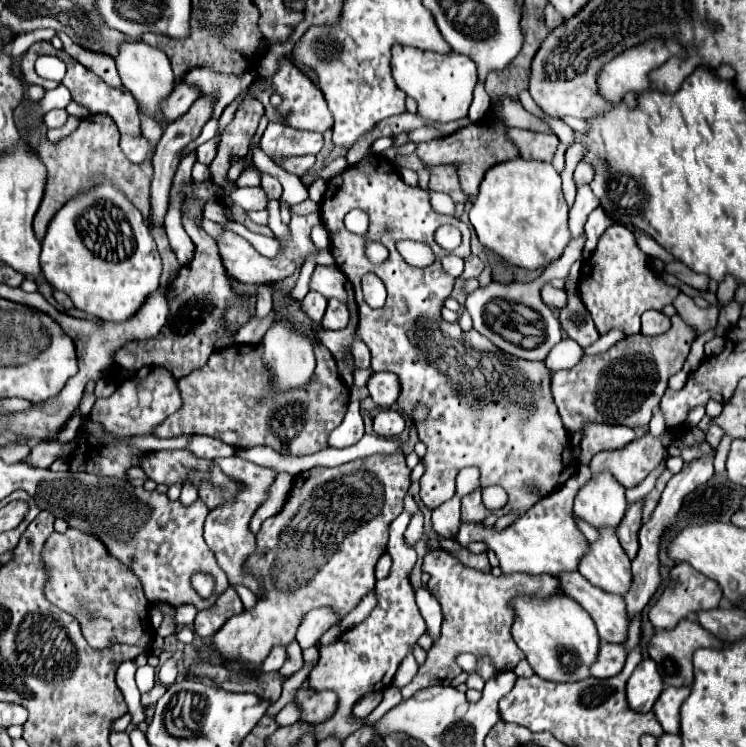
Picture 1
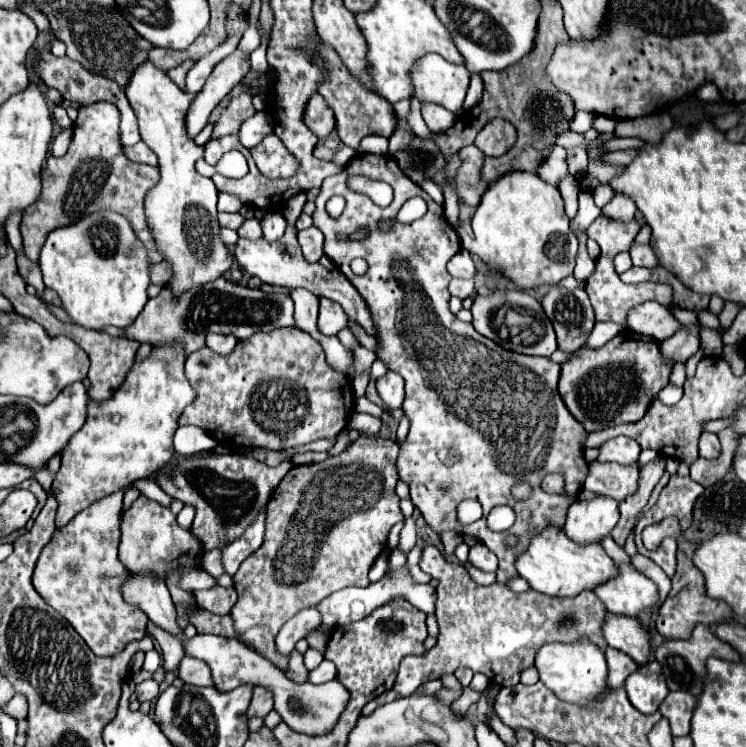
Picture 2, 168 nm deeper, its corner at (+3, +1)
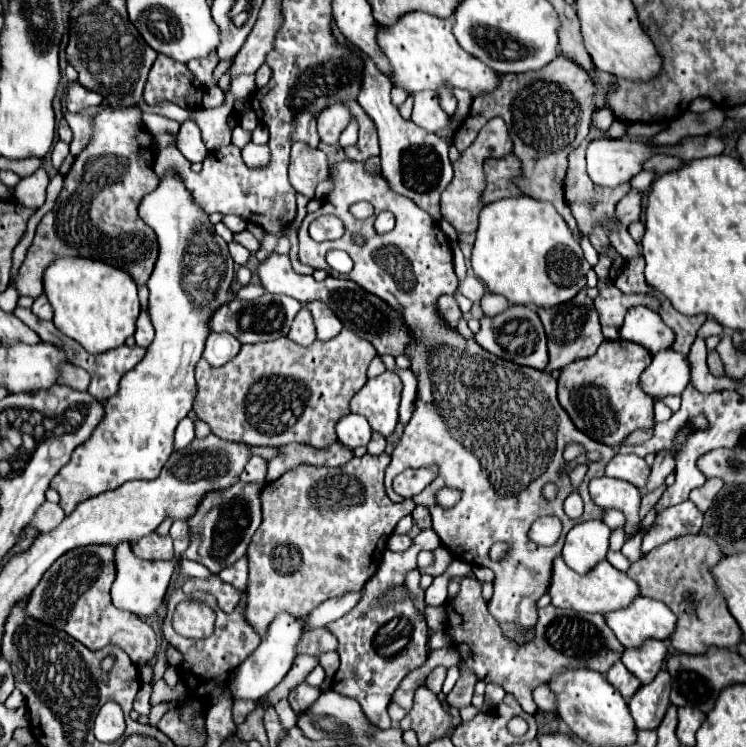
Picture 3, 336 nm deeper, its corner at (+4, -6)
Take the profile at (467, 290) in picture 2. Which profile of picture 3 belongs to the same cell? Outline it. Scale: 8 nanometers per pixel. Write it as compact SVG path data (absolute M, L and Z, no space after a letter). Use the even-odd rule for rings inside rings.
M446 294L446 296L440 298L440 302L436 302L436 306L438 306L438 316L440 316L450 328L456 328L456 326L458 326L458 320L460 320L460 316L462 316L456 300Z

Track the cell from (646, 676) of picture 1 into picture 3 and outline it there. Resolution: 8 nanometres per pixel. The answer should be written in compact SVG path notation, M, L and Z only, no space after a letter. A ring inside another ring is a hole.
M660 670L652 684L642 686L628 702L630 714L638 730L656 730L670 704L670 676L668 670Z

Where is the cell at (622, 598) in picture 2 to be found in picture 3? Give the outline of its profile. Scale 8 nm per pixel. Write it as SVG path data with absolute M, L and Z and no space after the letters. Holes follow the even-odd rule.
M636 598L632 606L604 616L616 638L626 648L640 648L646 640L670 640L676 628L676 616L670 608L652 598Z

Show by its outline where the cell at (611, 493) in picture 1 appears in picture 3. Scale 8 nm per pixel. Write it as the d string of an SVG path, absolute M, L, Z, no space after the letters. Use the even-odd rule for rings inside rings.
M600 520L576 524L568 532L562 548L564 562L574 568L574 572L588 574L600 560L606 558L610 534L612 530Z

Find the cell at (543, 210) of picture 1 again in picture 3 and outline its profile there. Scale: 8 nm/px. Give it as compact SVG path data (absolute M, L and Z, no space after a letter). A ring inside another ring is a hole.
M520 196L486 204L480 210L472 270L492 294L504 296L510 304L552 308L586 288L586 274L592 266L584 260L578 240L550 202Z

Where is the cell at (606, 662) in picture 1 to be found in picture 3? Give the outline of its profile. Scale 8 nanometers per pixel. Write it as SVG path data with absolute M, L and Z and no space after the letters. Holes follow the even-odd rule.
M616 662L612 670L606 674L606 678L616 690L620 690L624 700L630 700L634 692L640 688L640 680L636 680L636 676L632 676L622 662Z

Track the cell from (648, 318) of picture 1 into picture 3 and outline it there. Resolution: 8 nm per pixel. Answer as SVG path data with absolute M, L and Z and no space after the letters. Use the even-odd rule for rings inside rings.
M644 306L630 308L622 324L622 340L642 344L650 354L670 348L674 342L674 332L662 322L662 318Z

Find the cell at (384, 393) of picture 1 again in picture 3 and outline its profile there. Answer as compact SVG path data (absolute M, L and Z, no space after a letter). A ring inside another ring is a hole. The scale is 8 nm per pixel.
M384 372L378 378L370 378L364 388L360 392L356 392L356 396L350 400L350 410L354 414L362 414L370 428L378 434L382 434L384 438L388 438L396 424L398 424L398 408L400 408L400 396L402 396L402 382L394 372Z

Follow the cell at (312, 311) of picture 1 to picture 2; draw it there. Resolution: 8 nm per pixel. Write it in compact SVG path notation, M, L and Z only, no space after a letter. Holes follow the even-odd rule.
M293 289L291 299L295 303L295 323L301 331L317 337L317 309L319 309L319 297L305 291L305 289Z

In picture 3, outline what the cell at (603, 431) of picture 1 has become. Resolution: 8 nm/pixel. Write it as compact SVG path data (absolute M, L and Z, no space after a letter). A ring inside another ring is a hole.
M616 454L606 468L606 476L626 480L626 482L634 484L638 490L646 488L648 472L650 472L650 466L644 462L644 458L640 458L636 454L628 454L628 456Z

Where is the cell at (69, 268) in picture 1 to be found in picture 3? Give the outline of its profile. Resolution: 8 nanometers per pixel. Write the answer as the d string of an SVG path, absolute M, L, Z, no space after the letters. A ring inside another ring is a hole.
M58 258L44 272L44 294L48 296L48 300L54 308L52 322L56 324L56 328L64 336L76 340L90 354L102 354L112 348L118 348L126 342L126 338L134 336L134 332L136 332L136 318L140 314L136 284L130 278L130 274L126 274L124 270L118 270L110 264L98 262L98 260L88 260L88 258Z

